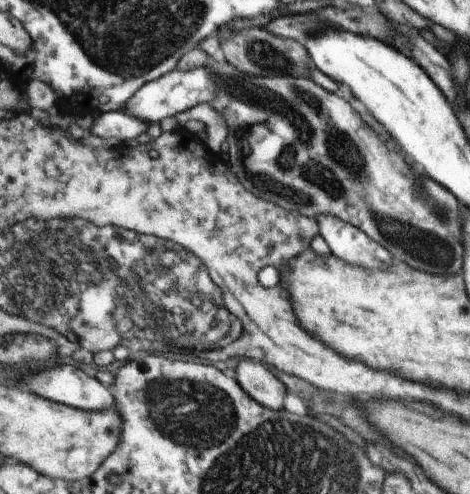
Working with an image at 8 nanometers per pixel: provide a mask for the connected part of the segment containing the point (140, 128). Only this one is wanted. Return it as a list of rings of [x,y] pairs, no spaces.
[[[110,111],[94,118],[88,133],[108,143],[134,144],[135,138],[147,132],[148,123],[131,117],[129,113]]]

